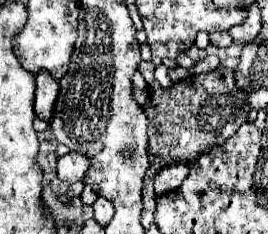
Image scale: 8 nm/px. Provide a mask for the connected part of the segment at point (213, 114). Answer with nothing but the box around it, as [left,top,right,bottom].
[140,62,242,168]

